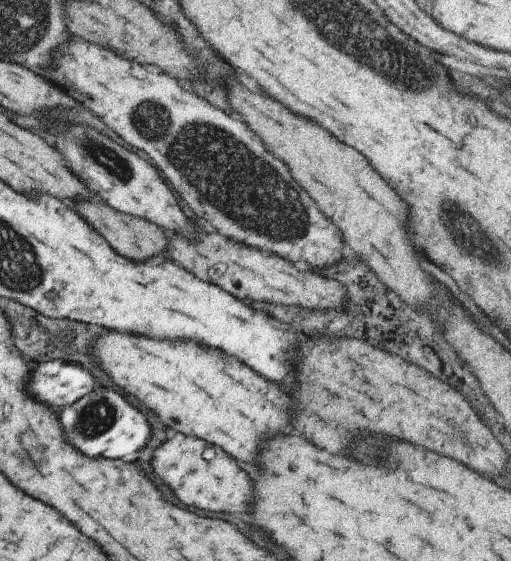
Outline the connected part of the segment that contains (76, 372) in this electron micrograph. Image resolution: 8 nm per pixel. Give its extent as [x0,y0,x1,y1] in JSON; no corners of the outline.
[25,360,91,408]

